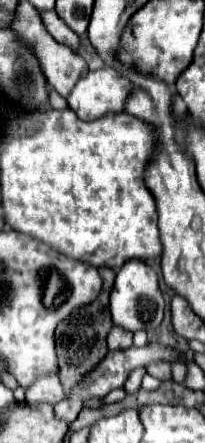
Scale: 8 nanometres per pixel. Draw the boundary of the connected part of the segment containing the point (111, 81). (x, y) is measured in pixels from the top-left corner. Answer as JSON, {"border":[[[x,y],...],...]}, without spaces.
{"border":[[[102,68],[80,78],[66,100],[78,118],[94,120],[106,112],[122,112],[126,96],[128,82],[116,78],[112,70]]]}

